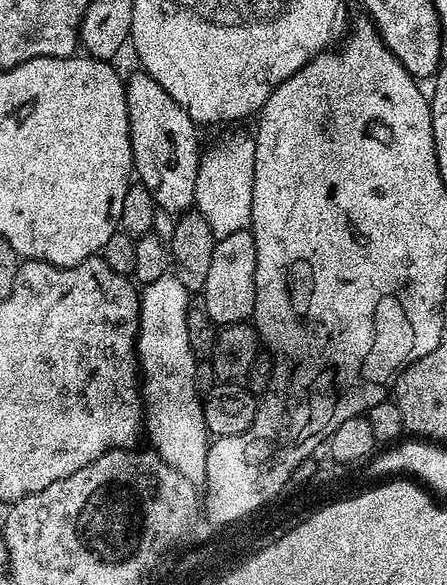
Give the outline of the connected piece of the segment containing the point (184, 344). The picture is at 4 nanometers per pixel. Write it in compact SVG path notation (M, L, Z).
M174 274L158 278L143 285L140 292L140 329L136 339L136 359L142 373L142 403L146 421L146 436L152 439L151 447L171 465L180 468L184 475L196 480L203 476L204 445L209 442L208 427L204 421L201 393L194 386L194 370L198 358L190 350L190 337L186 334L186 318L190 307L190 294Z

